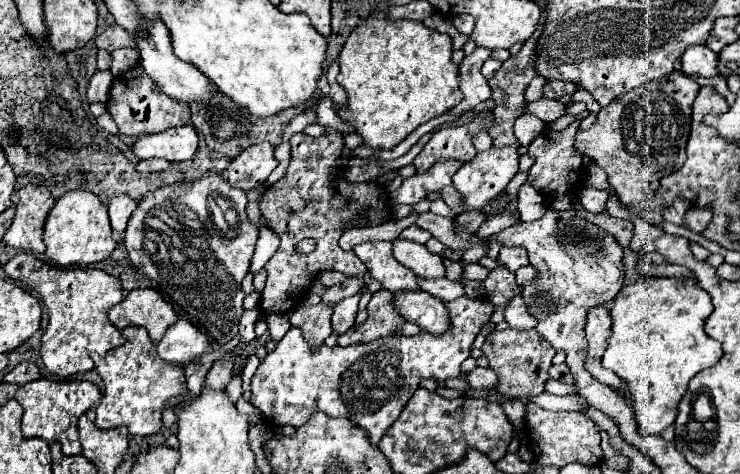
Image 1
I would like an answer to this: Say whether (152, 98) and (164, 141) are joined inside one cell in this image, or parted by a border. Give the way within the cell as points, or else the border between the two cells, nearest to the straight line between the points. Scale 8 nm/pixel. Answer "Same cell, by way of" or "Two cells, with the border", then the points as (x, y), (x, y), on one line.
Two cells, with the border (135, 139), (141, 136), (158, 134), (159, 132), (164, 132), (166, 129), (169, 128), (186, 126), (187, 124), (191, 123)

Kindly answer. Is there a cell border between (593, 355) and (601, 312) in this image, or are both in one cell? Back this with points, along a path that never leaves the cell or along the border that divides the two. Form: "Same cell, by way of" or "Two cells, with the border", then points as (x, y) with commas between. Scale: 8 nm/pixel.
Same cell, by way of (600, 332)

